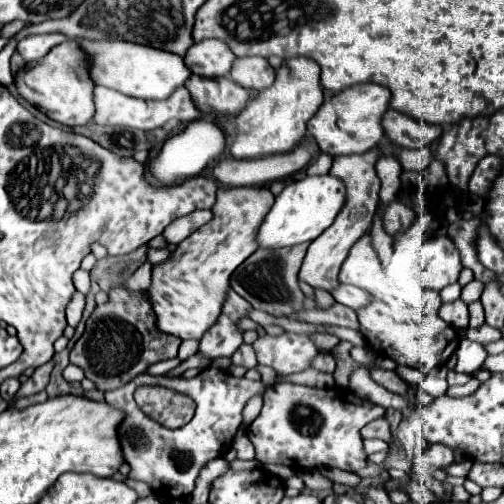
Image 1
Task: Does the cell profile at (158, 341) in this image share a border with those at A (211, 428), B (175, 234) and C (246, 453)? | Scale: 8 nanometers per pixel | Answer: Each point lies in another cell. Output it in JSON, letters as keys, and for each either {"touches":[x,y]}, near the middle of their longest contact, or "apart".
{"A":{"touches":[123,385]},"B":"apart","C":"apart"}

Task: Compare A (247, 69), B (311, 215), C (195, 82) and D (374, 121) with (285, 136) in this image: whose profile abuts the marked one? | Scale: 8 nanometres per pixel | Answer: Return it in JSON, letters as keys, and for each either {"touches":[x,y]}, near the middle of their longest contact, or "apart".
{"A":{"touches":[270,84]},"B":"apart","C":{"touches":[244,106]},"D":{"touches":[311,117]}}

